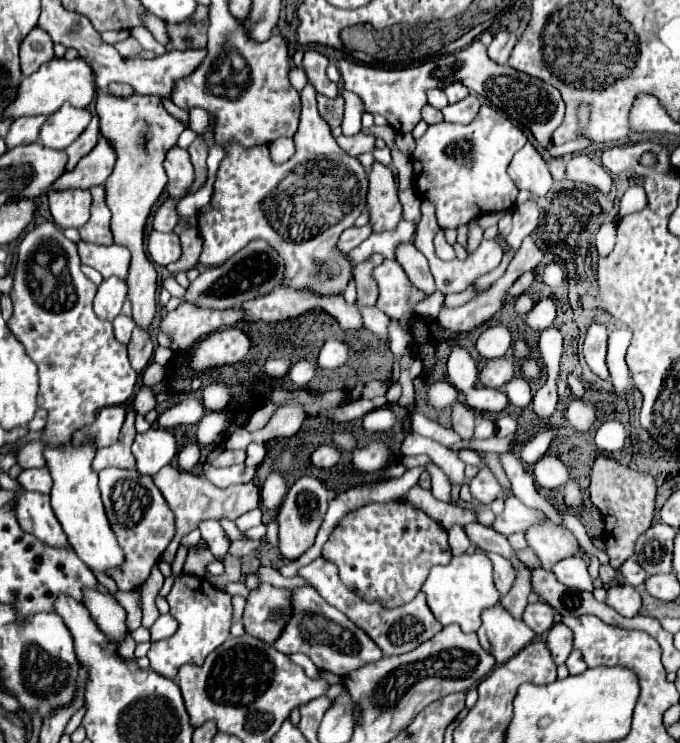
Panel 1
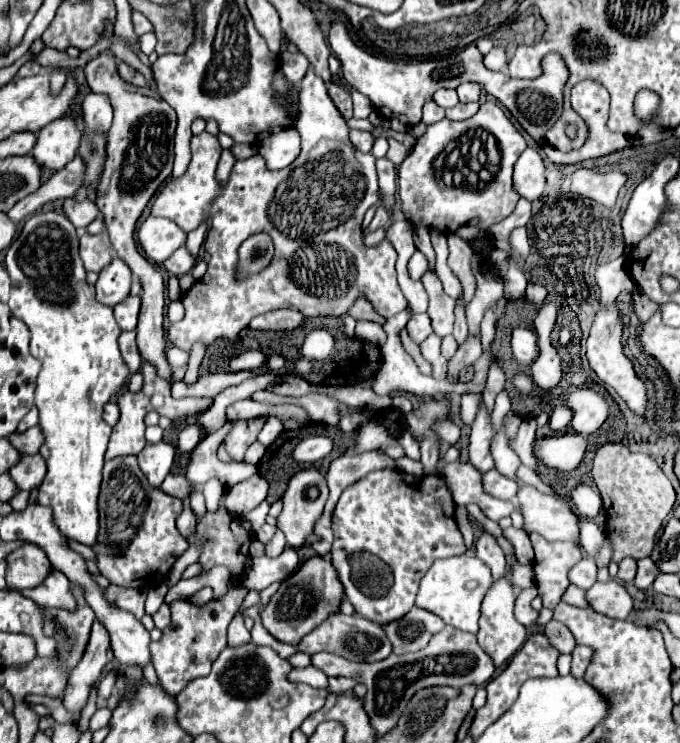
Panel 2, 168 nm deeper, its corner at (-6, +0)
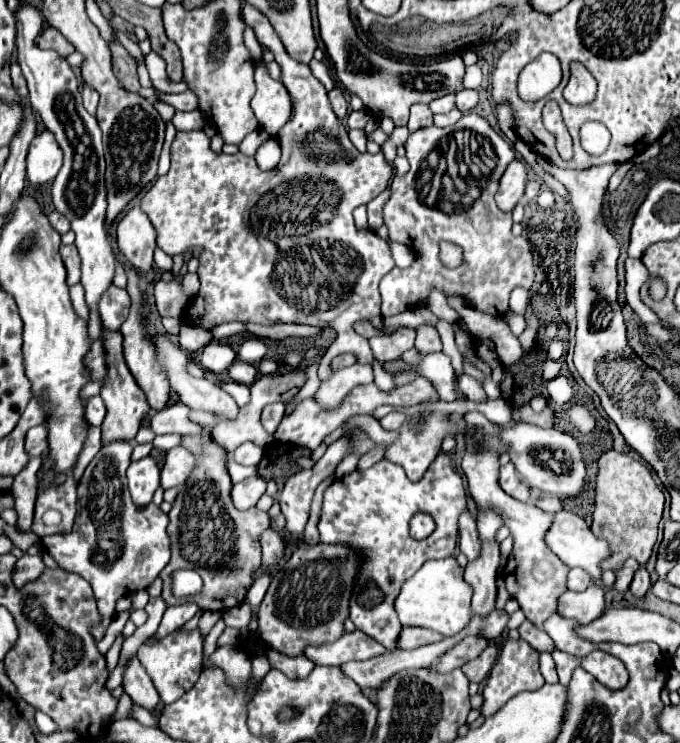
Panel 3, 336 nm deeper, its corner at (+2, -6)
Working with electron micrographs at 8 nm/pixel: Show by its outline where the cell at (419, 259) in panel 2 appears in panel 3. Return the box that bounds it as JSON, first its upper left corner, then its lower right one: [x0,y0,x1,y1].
[390,243,414,269]

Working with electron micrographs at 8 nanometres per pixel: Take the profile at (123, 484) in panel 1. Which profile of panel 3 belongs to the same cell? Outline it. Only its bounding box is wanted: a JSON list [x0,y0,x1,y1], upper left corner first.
[42,441,170,643]

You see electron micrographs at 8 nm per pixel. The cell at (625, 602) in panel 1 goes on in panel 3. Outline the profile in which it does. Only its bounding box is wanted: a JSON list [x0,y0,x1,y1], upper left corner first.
[558,583,606,623]

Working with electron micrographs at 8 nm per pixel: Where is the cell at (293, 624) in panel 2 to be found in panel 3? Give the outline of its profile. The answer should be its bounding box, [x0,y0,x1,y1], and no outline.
[258,545,358,655]

